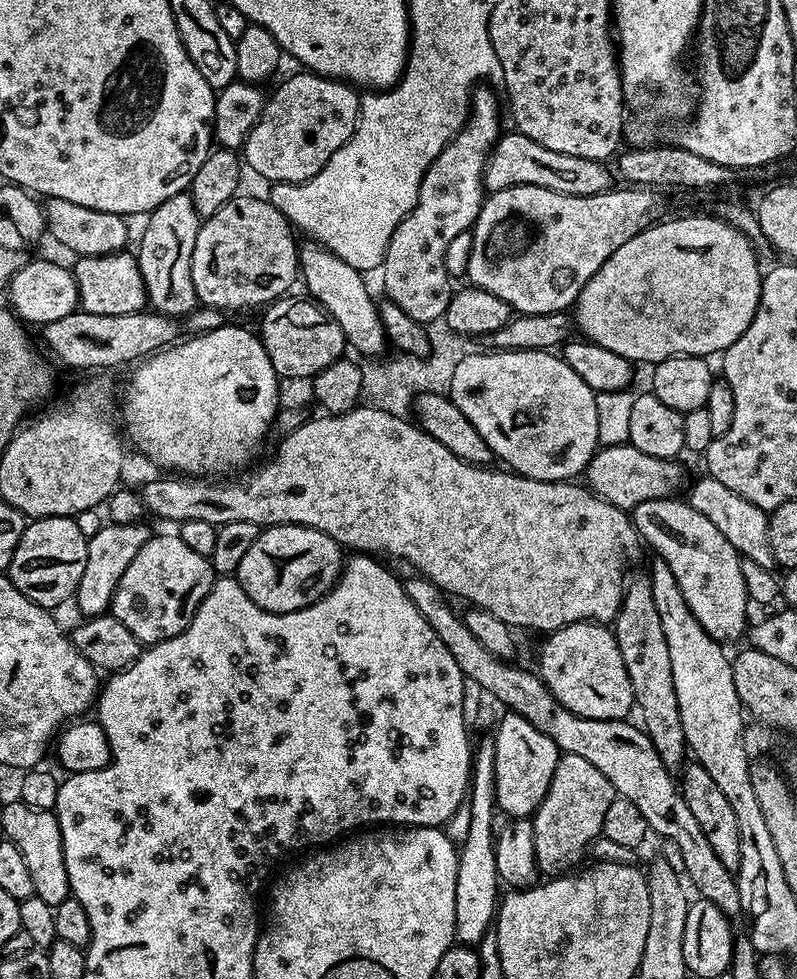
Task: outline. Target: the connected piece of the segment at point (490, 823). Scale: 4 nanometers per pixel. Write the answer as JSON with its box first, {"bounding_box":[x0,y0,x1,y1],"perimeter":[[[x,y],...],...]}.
{"bounding_box":[454,738,501,946],"perimeter":[[[486,738],[475,745],[472,753],[472,775],[466,793],[466,807],[469,814],[469,829],[463,844],[459,845],[460,861],[458,862],[458,882],[454,886],[454,926],[456,940],[465,946],[479,945],[490,931],[498,911],[498,895],[496,888],[501,887],[500,875],[494,866],[494,850],[496,849],[496,831],[498,828],[498,805],[496,802],[496,771],[494,770],[494,739]]]}

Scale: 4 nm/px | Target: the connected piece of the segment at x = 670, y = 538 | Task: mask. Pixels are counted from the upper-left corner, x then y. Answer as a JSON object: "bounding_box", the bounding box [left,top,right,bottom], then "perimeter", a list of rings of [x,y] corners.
{"bounding_box":[630,498,750,642],"perimeter":[[[680,498],[642,502],[631,509],[630,519],[643,543],[645,540],[652,548],[664,548],[662,558],[672,565],[674,578],[682,586],[682,598],[686,598],[686,606],[690,606],[706,634],[721,642],[736,640],[743,632],[745,635],[750,601],[742,578],[742,557],[726,542],[725,536]]]}

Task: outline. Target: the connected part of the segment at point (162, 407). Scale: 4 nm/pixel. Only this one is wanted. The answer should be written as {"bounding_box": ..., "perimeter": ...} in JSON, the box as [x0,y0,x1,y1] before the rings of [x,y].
{"bounding_box":[122,322,281,478],"perimeter":[[[226,322],[218,330],[204,332],[200,336],[188,336],[145,359],[135,365],[136,373],[132,376],[132,381],[128,384],[128,389],[122,396],[122,428],[127,439],[132,440],[140,447],[140,452],[144,456],[149,456],[156,464],[161,464],[164,468],[173,468],[173,473],[183,474],[188,478],[212,478],[217,474],[232,474],[243,464],[248,464],[252,460],[252,455],[256,452],[256,447],[264,440],[264,435],[268,432],[268,427],[273,427],[278,416],[278,409],[281,407],[280,384],[274,366],[270,366],[270,358],[262,346],[259,335],[255,331],[247,332],[244,328],[232,322]]]}

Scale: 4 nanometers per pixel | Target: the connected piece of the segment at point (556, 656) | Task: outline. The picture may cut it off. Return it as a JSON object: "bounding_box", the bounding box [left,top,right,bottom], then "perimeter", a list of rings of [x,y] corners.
{"bounding_box":[538,620,633,720],"perimeter":[[[583,620],[559,628],[547,637],[540,652],[538,675],[550,694],[574,714],[595,720],[622,720],[633,711],[630,678],[611,627]]]}

